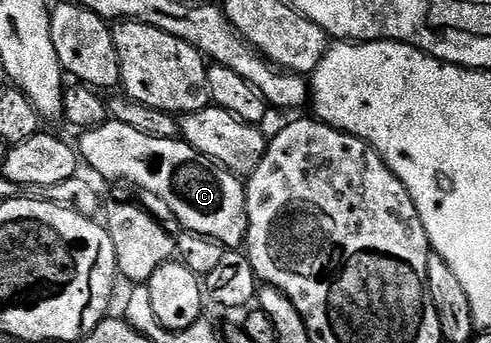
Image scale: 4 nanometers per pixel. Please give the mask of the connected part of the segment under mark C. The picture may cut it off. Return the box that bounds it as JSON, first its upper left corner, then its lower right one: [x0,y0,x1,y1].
[76,121,248,249]

